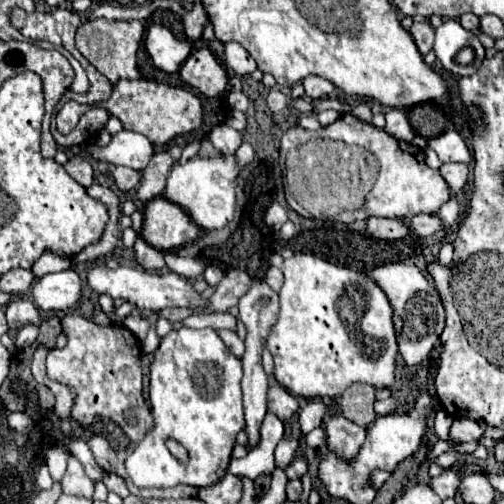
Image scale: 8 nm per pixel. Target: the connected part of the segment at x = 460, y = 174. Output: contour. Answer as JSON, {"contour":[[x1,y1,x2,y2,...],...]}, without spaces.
{"contour":[[457,162,443,164,443,166,439,168,439,172,441,172,441,176,445,178,445,182,449,184,449,188,451,188,453,194,459,192,459,190,465,186,465,182,467,182,467,174,469,174,467,164,457,164]]}

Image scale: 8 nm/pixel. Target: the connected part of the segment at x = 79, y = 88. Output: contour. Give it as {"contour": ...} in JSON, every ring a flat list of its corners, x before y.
{"contour":[[35,42,35,44,39,44,41,48,57,48,57,50,71,62,71,66,73,66,73,70,75,70,75,82,73,82,71,90,73,90,73,92,79,92,79,94,87,94,87,92,89,92,89,78,87,78,83,66,81,66,63,46,53,46,53,44,49,44,49,42]]}

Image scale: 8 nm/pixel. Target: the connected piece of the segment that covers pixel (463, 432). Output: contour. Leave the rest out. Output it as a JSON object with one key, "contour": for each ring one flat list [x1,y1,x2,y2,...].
{"contour":[[469,418,453,420,453,426,449,430,449,442,451,444,465,444,465,442,477,440,481,436,483,436,483,430,477,424,469,426]]}

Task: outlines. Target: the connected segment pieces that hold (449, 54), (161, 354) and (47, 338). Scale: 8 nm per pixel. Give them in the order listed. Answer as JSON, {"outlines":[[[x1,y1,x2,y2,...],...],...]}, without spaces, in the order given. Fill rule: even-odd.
{"outlines":[[[445,20,437,30,435,30,435,54,437,60,443,64,443,68,455,76,471,76,479,70,483,58,485,58,485,48,477,40,477,36,469,30,465,30,457,20],[471,46,475,50,475,60,467,66,459,66,455,62,455,56,461,48]],[[183,326,179,330,169,332,161,340,151,364,149,402,155,418,155,430,165,434,167,438,177,440,189,454,183,482,201,488,221,480,231,460,235,436,245,426,245,418,243,418,243,396,241,396,241,360,233,352,229,354,227,346,221,342,221,338,213,328,193,330]],[[49,316,41,322,41,334,35,344,45,344,45,346,55,346,57,336,61,334,61,320,57,316]]]}

